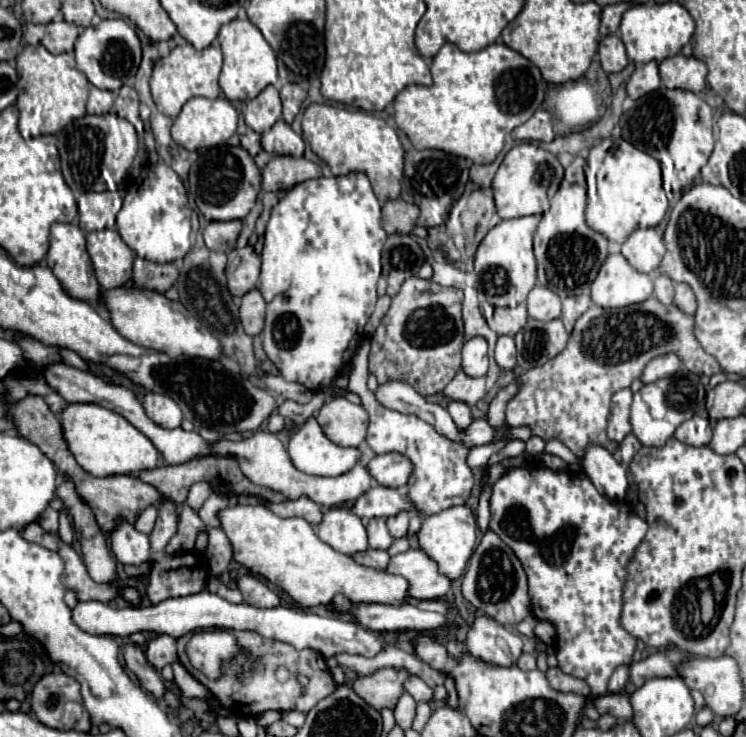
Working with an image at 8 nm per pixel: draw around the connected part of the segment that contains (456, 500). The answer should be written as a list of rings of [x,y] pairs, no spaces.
[[[365,338],[353,356],[353,370],[349,374],[349,390],[361,398],[361,406],[369,414],[369,430],[367,430],[367,444],[373,448],[375,454],[387,452],[401,452],[413,462],[413,474],[409,478],[409,492],[415,492],[415,502],[421,506],[425,514],[437,514],[445,508],[465,504],[471,488],[475,484],[469,466],[465,464],[467,448],[459,442],[449,442],[441,438],[427,422],[421,422],[413,414],[399,414],[385,406],[381,406],[373,392],[367,388],[367,356],[369,356],[369,340]]]

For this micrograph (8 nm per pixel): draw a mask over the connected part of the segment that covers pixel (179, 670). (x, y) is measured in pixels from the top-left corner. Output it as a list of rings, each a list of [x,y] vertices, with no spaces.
[[[175,660],[171,666],[173,666],[173,674],[175,674],[175,684],[179,686],[179,690],[181,690],[181,694],[183,694],[185,698],[205,700],[205,698],[211,696],[211,692],[209,692],[197,678],[193,678],[193,676],[183,668],[183,664],[181,664],[179,660]]]

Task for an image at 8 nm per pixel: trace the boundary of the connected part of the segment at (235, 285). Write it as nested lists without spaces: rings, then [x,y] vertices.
[[[251,246],[235,248],[229,252],[227,262],[227,288],[233,296],[245,296],[249,290],[257,288],[261,260]]]

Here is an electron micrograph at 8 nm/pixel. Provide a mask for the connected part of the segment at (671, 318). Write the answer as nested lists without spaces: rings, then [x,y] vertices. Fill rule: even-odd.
[[[651,296],[649,300],[645,300],[641,304],[633,304],[633,306],[619,308],[619,310],[605,310],[599,306],[591,306],[577,320],[577,324],[571,332],[569,344],[561,354],[557,354],[543,366],[535,366],[533,370],[527,370],[527,372],[521,372],[519,376],[515,376],[515,380],[519,382],[519,392],[507,402],[507,422],[509,422],[509,426],[529,424],[531,432],[543,440],[559,438],[561,442],[565,442],[569,446],[569,450],[575,456],[581,456],[589,442],[597,442],[597,444],[605,446],[607,450],[613,450],[617,444],[609,442],[607,434],[605,434],[611,396],[617,390],[629,388],[631,382],[641,376],[641,370],[645,368],[645,362],[649,362],[649,358],[669,354],[669,352],[677,354],[679,360],[685,364],[685,368],[695,374],[711,376],[711,374],[721,372],[721,366],[717,364],[717,360],[713,360],[709,354],[705,354],[701,344],[693,336],[693,318],[681,314],[681,310],[677,310],[675,304],[661,306],[661,302],[657,302],[657,298]]]

